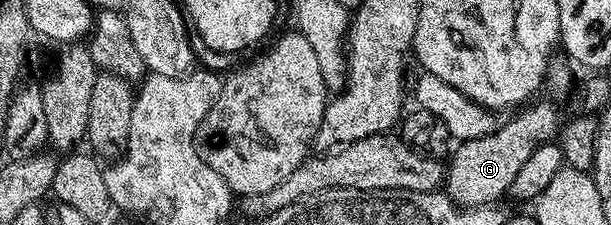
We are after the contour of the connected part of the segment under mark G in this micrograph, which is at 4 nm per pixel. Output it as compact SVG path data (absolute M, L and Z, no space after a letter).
M547 102L530 106L522 109L519 112L521 114L504 126L502 123L492 134L477 136L477 140L459 142L454 147L445 166L445 192L459 206L466 208L498 203L499 197L502 194L504 197L510 191L517 172L521 172L535 149L558 135L561 129L558 112Z

